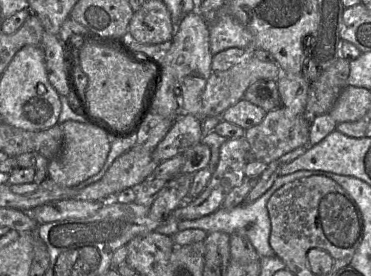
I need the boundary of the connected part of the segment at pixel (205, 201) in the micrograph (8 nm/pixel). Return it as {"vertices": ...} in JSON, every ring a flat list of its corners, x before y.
{"vertices":[[244,136,227,139,220,147,218,163,205,189,169,215,178,220,192,220,218,210,226,195,245,180,250,150,250,144]]}

